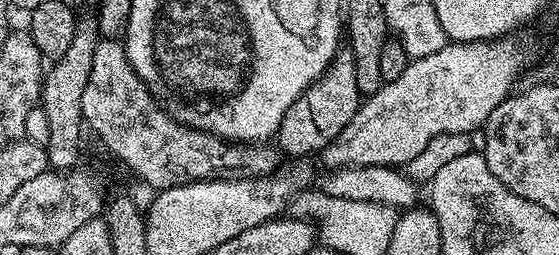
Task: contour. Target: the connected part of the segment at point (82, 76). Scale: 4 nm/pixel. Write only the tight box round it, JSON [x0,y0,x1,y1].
[41,16,101,171]

